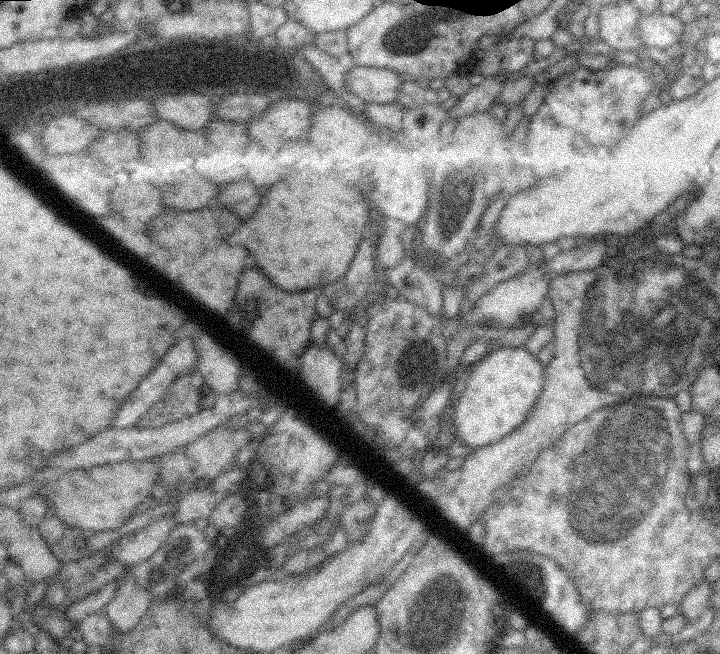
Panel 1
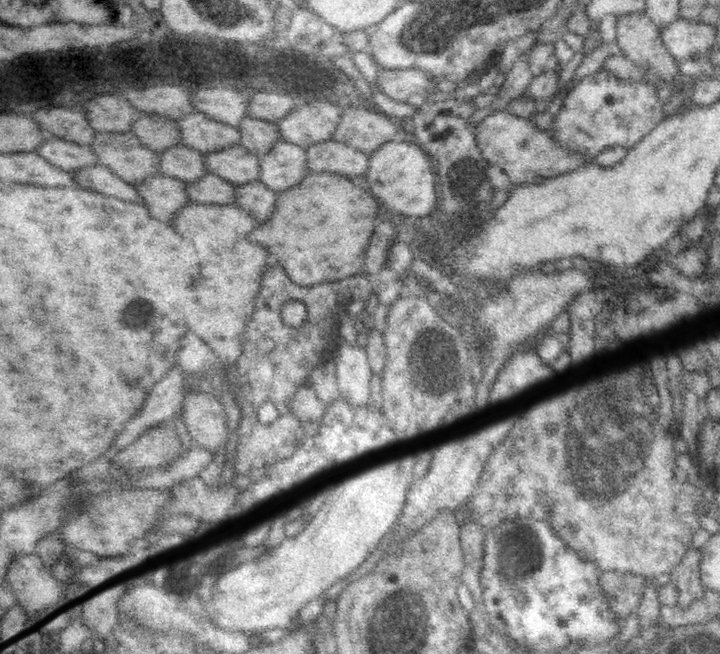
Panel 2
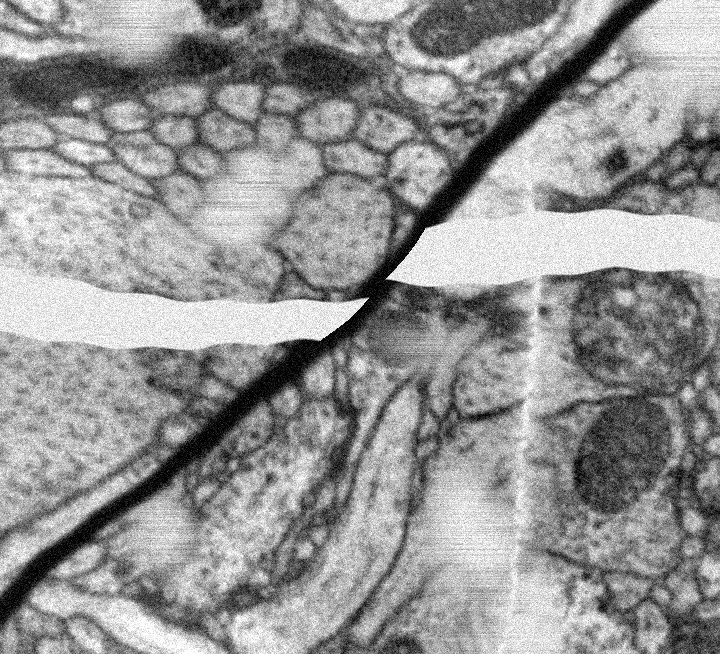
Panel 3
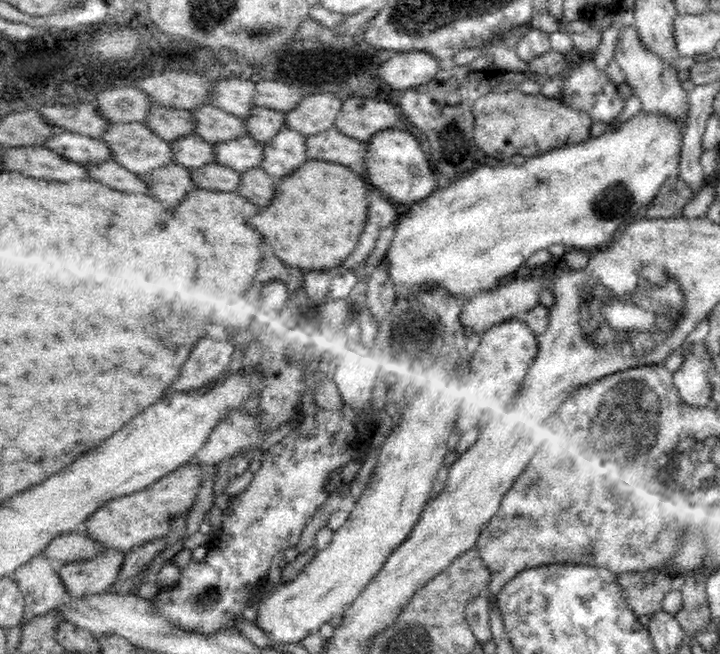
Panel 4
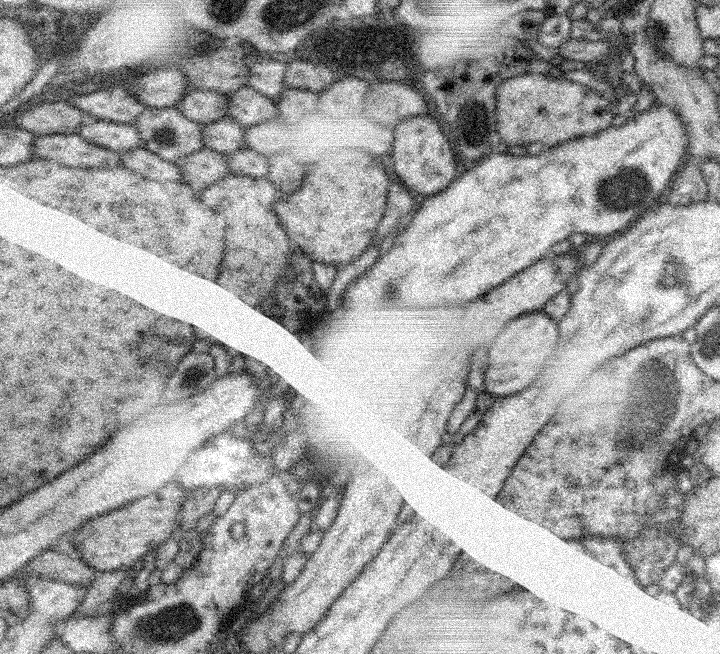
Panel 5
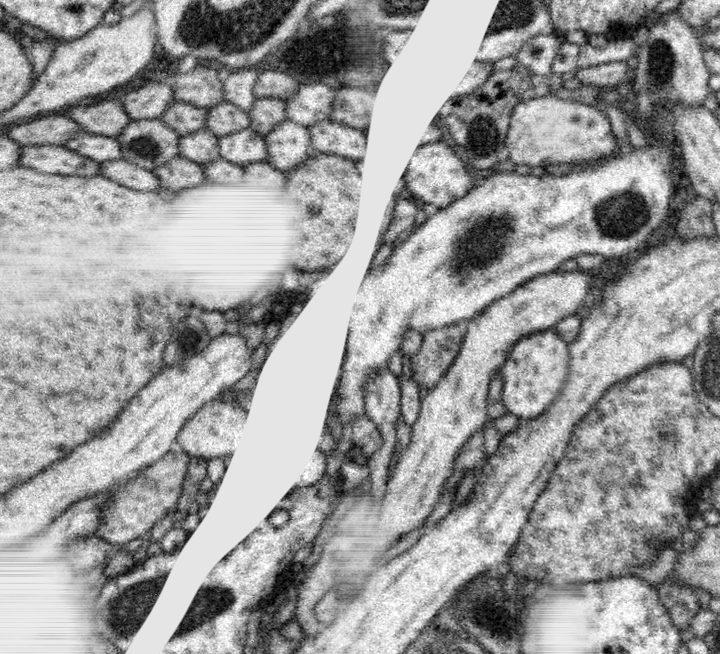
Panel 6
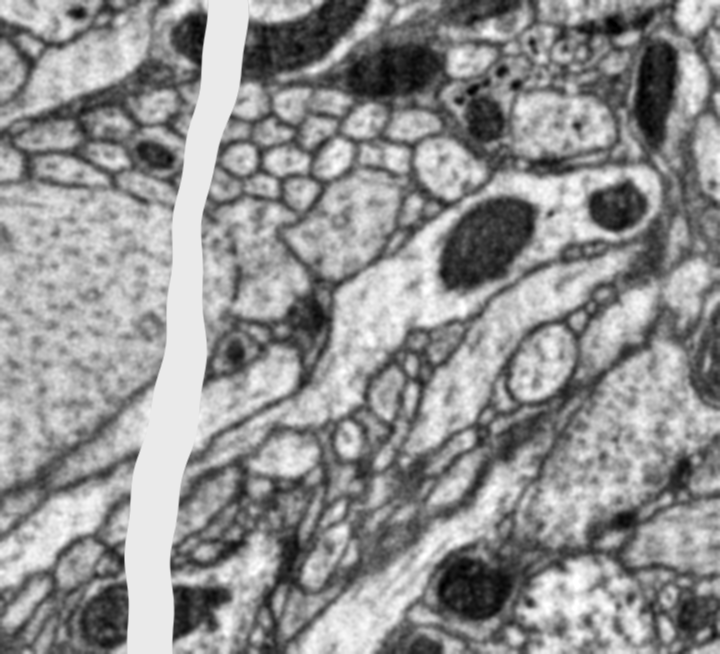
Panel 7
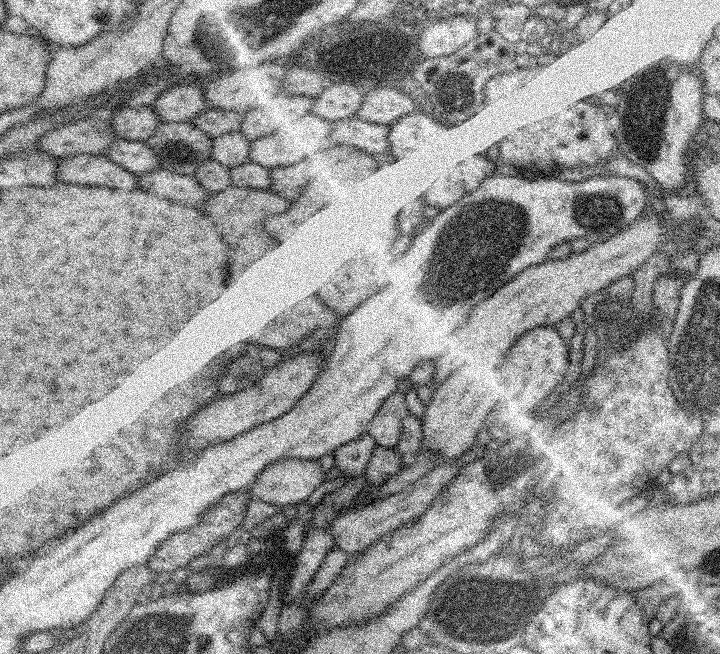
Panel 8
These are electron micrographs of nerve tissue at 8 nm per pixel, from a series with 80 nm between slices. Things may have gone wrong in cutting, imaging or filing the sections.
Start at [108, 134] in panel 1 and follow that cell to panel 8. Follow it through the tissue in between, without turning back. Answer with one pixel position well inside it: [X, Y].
[217, 123]

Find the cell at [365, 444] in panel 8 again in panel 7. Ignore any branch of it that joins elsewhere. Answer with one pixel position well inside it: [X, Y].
[349, 438]

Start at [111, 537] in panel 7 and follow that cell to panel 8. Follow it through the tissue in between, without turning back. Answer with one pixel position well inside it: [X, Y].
[225, 517]

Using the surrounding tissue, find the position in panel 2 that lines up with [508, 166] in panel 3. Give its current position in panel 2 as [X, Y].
[535, 218]

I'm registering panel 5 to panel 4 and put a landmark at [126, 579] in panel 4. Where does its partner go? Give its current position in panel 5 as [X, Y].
[103, 598]

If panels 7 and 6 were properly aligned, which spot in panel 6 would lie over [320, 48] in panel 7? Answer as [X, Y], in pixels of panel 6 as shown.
[269, 30]

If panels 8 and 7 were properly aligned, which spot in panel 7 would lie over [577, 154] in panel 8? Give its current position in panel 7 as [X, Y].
[588, 147]

